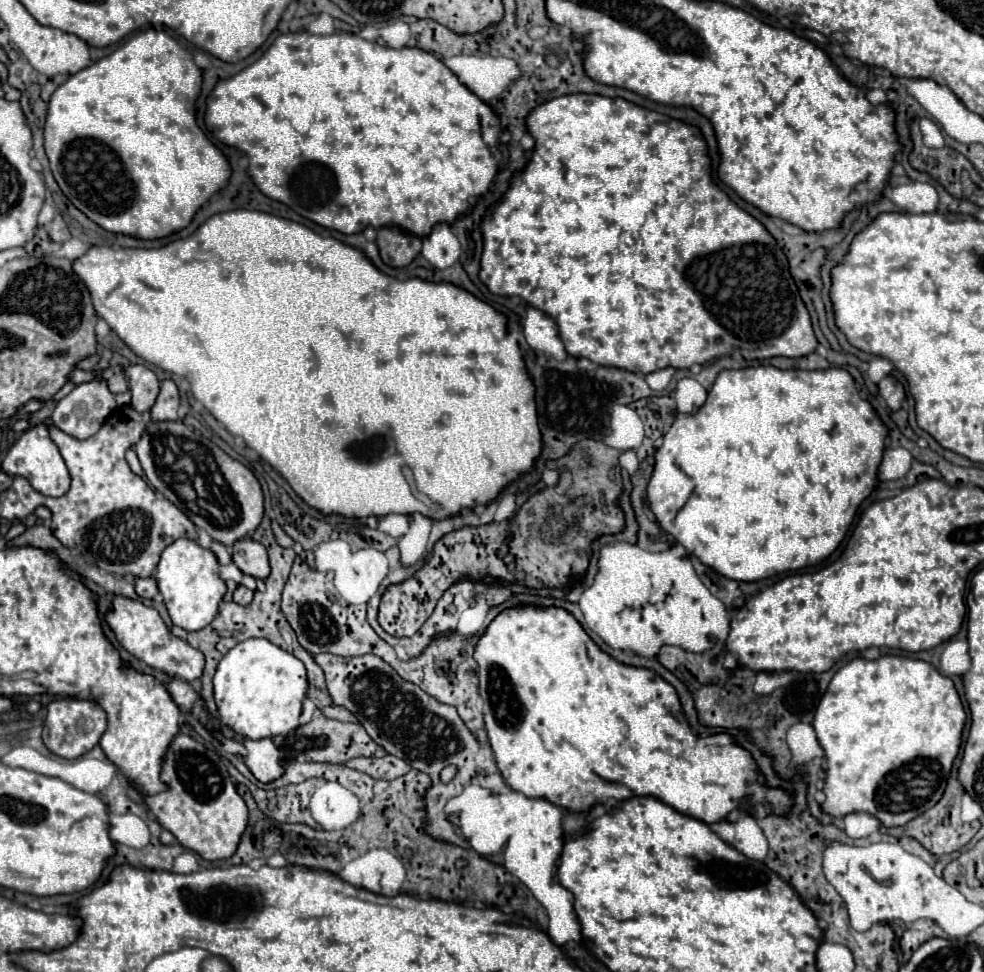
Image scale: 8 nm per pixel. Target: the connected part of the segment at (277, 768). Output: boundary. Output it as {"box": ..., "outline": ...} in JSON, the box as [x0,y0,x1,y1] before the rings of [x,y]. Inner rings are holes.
{"box":[238,737,292,783],"outline":[[[238,737],[238,741],[246,747],[248,755],[244,757],[244,761],[258,781],[268,783],[284,773],[284,763],[292,753],[282,753],[272,739],[252,741],[252,739]]]}

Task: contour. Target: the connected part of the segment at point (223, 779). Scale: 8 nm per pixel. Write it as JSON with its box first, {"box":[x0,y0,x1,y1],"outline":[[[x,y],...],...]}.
{"box":[144,733,248,861],"outline":[[[178,733],[164,755],[160,779],[168,789],[164,793],[144,795],[144,803],[156,821],[172,831],[182,847],[198,853],[206,861],[232,857],[248,823],[248,807],[232,785],[226,765],[220,763],[220,755],[212,749],[208,753],[190,735]]]}

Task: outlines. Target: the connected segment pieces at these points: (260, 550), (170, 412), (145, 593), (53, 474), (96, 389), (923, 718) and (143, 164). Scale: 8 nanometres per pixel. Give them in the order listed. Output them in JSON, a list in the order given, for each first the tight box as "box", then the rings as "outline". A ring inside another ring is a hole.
[{"box":[232,537,270,579],"outline":[[[244,537],[232,545],[232,561],[242,573],[252,575],[256,579],[266,579],[270,573],[268,553],[264,545],[250,537]]]},{"box":[152,379,180,421],"outline":[[[172,379],[162,381],[160,395],[152,405],[152,421],[178,421],[180,419],[178,405],[180,405],[180,395],[176,383]]]},{"box":[136,577,158,599],"outline":[[[146,577],[146,579],[136,579],[136,593],[144,599],[152,599],[156,593],[158,593],[158,587],[156,587],[156,581],[152,577]]]},{"box":[2,425,70,497],"outline":[[[36,425],[28,429],[6,453],[2,461],[2,471],[8,473],[10,477],[22,475],[30,481],[30,485],[48,497],[62,497],[70,489],[70,473],[68,467],[64,465],[64,459],[60,457],[60,451],[56,449],[54,441],[48,437],[48,429],[44,425]]]},{"box":[52,379,114,439],"outline":[[[96,379],[78,385],[72,393],[60,399],[52,413],[52,421],[64,433],[76,439],[88,439],[104,425],[114,409],[114,395],[102,379]]]},{"box":[812,655,966,827],"outline":[[[884,655],[876,661],[854,659],[846,663],[832,677],[812,723],[828,759],[824,783],[826,801],[822,809],[834,817],[866,811],[878,817],[884,827],[906,825],[942,799],[960,751],[964,723],[966,711],[952,679],[940,675],[934,665],[902,655]]]},{"box":[44,29,232,239],"outline":[[[146,29],[136,35],[132,35],[126,43],[122,43],[112,55],[96,61],[94,65],[78,71],[76,75],[68,77],[64,85],[60,85],[48,105],[48,117],[46,117],[46,127],[44,127],[44,147],[46,155],[50,159],[50,167],[54,173],[54,179],[58,181],[62,193],[72,201],[76,209],[80,209],[88,219],[104,227],[106,231],[112,233],[122,233],[130,235],[136,239],[162,239],[172,233],[182,231],[188,227],[196,215],[196,211],[224,185],[228,185],[228,177],[232,175],[232,167],[228,157],[204,135],[204,131],[196,123],[196,99],[202,89],[202,71],[196,67],[192,55],[180,47],[180,43],[174,37],[168,35],[166,31],[158,29]]]}]

